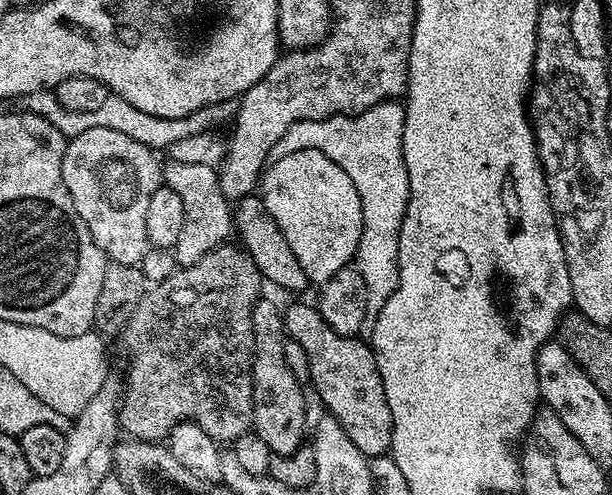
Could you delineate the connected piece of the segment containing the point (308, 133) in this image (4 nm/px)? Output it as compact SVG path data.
M400 101L380 102L361 114L336 114L333 118L291 124L275 147L276 153L282 155L295 152L303 146L313 146L323 152L323 156L335 160L335 164L339 164L339 168L351 176L351 184L355 184L355 192L359 192L359 204L363 208L363 236L359 236L355 265L363 276L363 284L368 288L367 298L373 308L387 304L391 292L395 292L399 284L399 232L403 228L403 216L407 212L409 199L407 164L403 160L404 123L405 107Z

